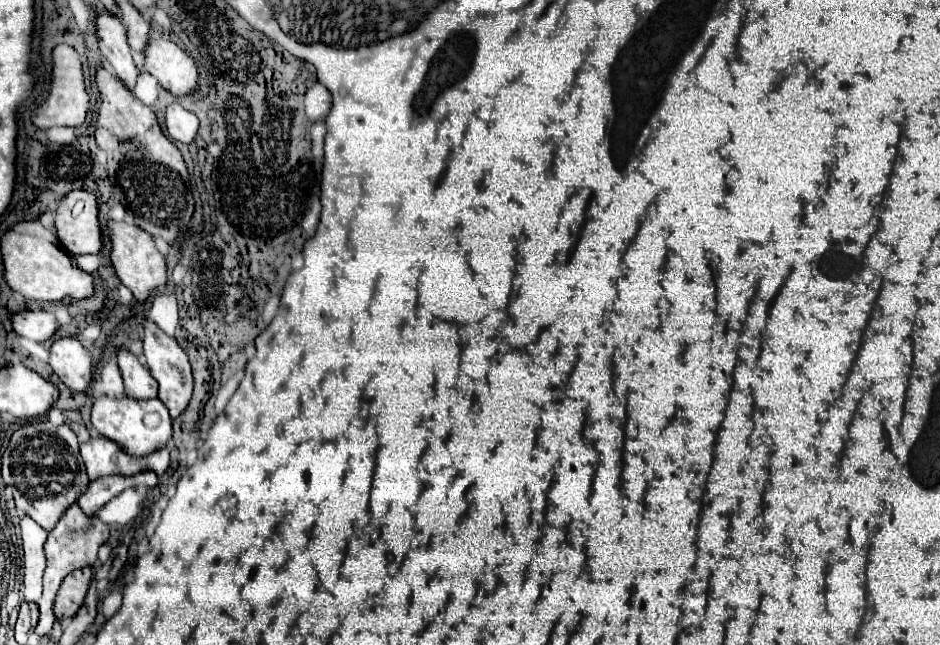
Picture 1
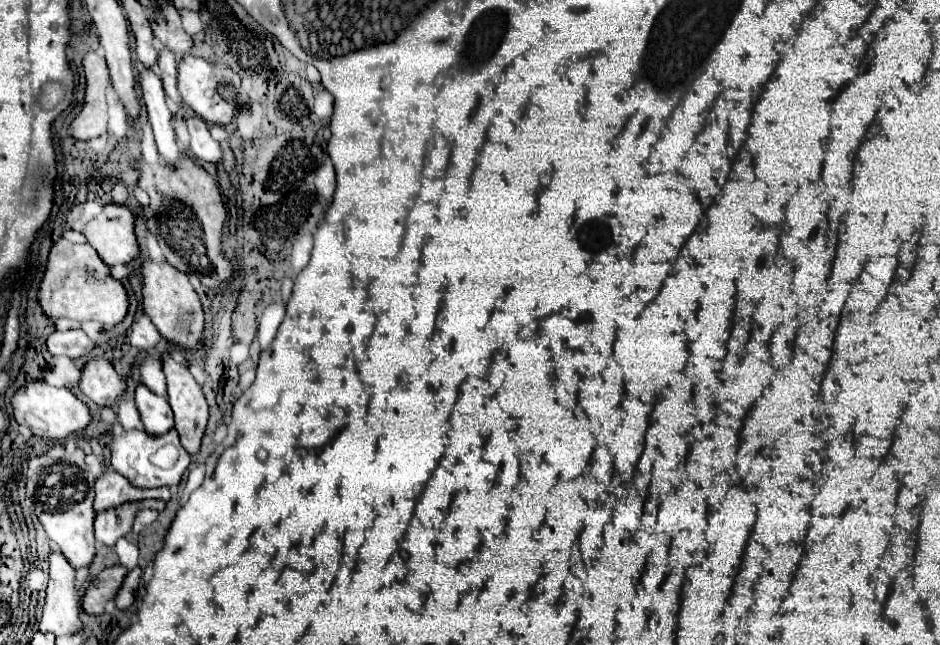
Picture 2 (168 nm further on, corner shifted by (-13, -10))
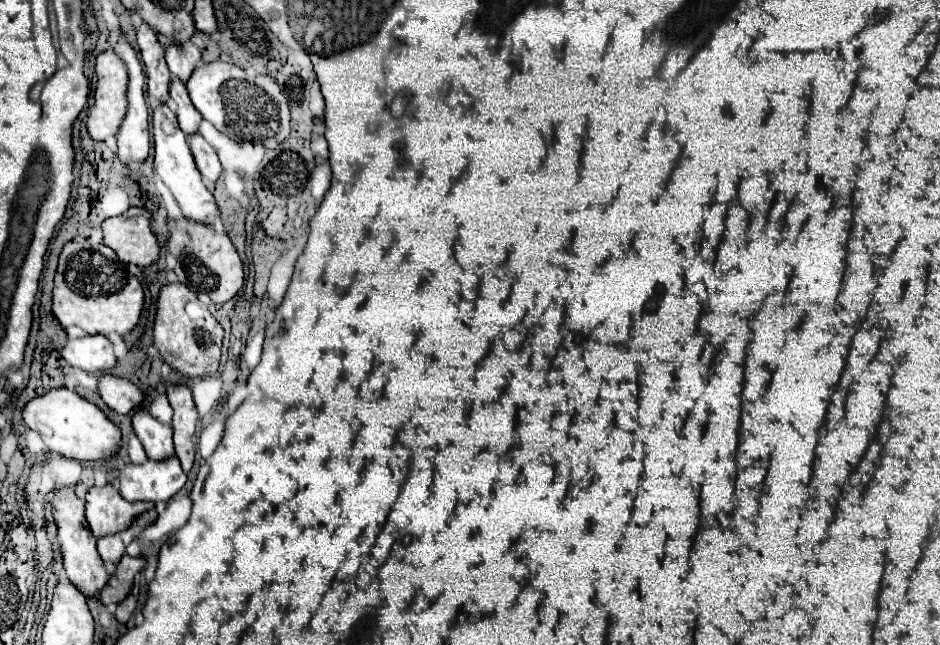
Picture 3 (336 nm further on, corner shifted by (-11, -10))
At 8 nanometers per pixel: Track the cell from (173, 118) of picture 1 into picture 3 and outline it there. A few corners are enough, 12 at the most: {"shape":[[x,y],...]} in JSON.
{"shape":[[201,134],[189,136],[189,148],[203,178],[221,176],[217,152]]}

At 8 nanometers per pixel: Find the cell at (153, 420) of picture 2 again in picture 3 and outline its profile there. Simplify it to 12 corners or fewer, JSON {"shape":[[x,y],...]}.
{"shape":[[147,410],[133,416],[133,430],[151,460],[175,454],[173,428]]}

